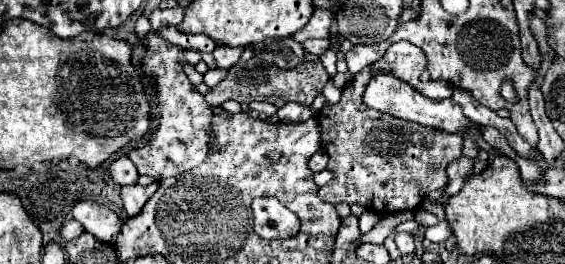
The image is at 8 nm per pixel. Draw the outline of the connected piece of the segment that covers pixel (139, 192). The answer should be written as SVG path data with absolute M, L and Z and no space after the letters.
M152 182L150 186L134 184L134 186L124 186L120 190L120 198L122 198L122 204L124 204L128 218L136 216L142 210L142 206L150 200L150 196L156 192L156 188L158 188L158 184Z

